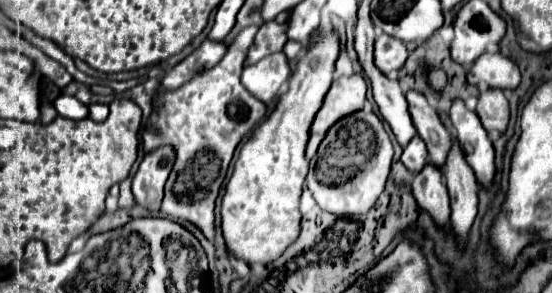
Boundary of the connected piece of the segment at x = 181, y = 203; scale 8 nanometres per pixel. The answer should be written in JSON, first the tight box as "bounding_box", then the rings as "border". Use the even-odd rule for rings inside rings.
{"bounding_box":[142,26,265,238],"border":[[[247,26],[229,44],[227,54],[211,70],[203,70],[177,90],[159,88],[153,96],[153,112],[142,134],[145,152],[163,144],[171,144],[177,150],[177,162],[165,186],[163,212],[175,222],[197,224],[207,238],[215,236],[215,200],[227,174],[227,166],[233,152],[247,132],[251,132],[265,116],[263,102],[253,98],[241,84],[243,62],[247,50],[253,44],[257,28]]]}

